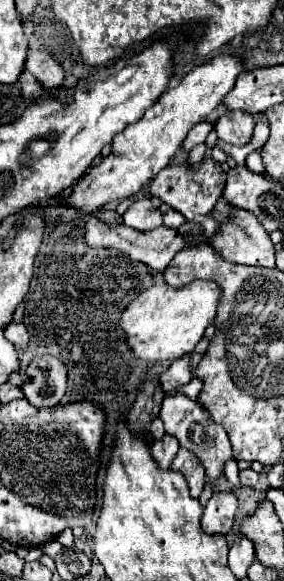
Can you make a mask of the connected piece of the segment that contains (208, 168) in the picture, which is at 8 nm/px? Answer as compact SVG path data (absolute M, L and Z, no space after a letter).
M205 157L205 159L201 159L199 169L195 169L195 171L189 163L169 165L169 167L165 167L165 171L159 171L157 177L153 177L149 183L149 195L157 197L163 203L167 203L169 207L177 209L179 213L183 213L185 219L193 219L195 215L207 215L213 209L223 187L225 187L225 171L221 169L221 165L215 159Z

